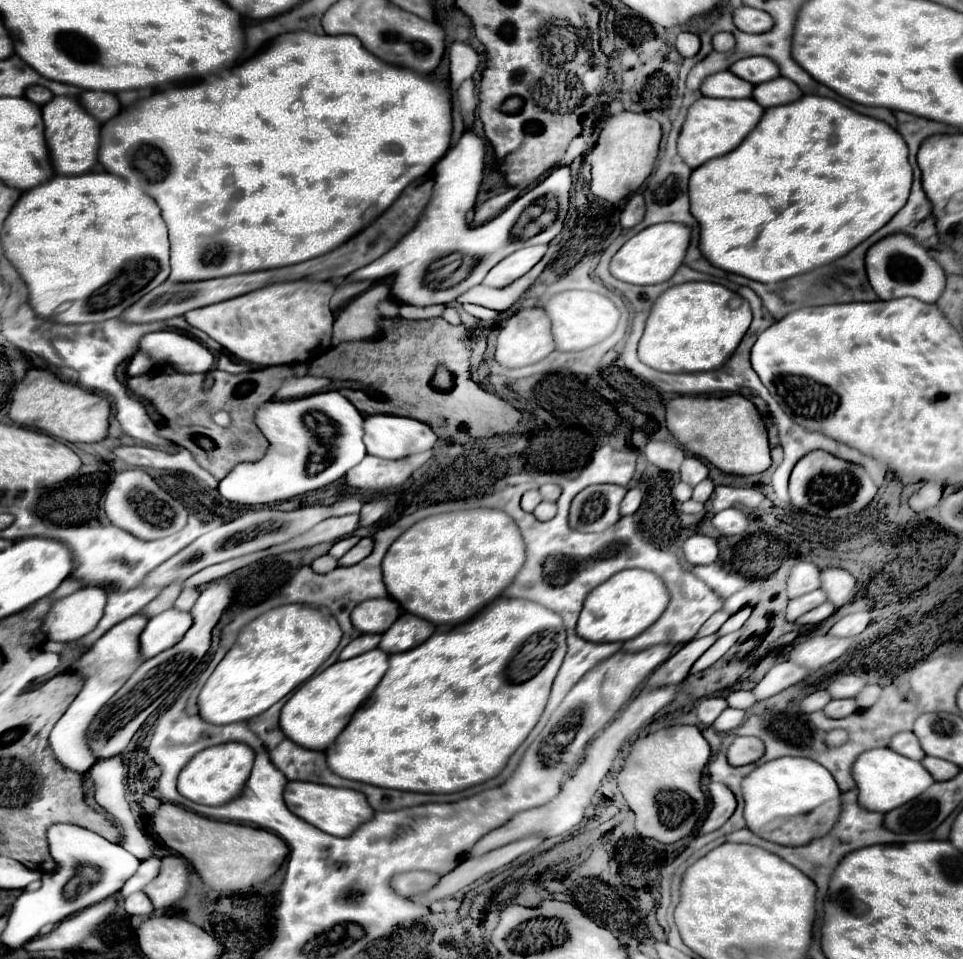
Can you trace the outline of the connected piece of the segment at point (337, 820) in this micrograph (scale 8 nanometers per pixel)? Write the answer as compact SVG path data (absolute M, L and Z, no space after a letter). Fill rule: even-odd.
M289 782L285 788L285 802L293 814L333 836L351 836L363 822L369 822L375 816L375 810L367 802L365 794L313 782Z

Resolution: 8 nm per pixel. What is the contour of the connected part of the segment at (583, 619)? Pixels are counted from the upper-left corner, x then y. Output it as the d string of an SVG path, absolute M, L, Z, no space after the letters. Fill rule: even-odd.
M639 568L621 570L587 596L577 622L577 634L589 642L627 642L653 626L667 602L669 592L657 574Z

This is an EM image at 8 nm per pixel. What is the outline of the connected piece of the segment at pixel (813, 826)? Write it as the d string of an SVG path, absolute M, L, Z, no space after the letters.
M785 756L759 764L743 780L743 796L747 828L775 844L809 844L827 836L841 816L841 790L833 774L819 762L807 758Z

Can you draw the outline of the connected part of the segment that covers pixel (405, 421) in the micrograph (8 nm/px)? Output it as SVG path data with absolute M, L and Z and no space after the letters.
M375 414L365 418L363 442L367 446L367 454L371 456L401 460L411 454L431 450L437 442L437 436L419 420Z

